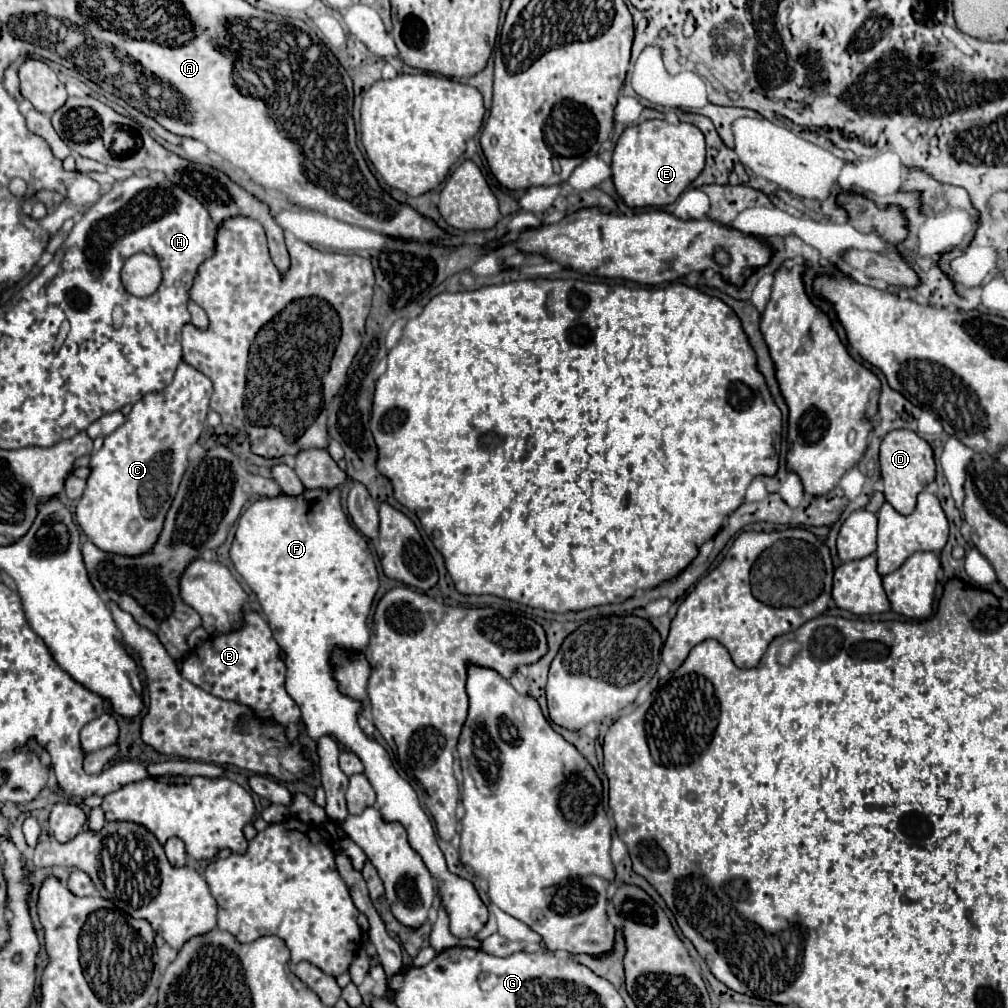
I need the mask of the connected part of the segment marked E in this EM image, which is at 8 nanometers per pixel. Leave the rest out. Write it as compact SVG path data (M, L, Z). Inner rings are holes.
M646 120L626 128L618 138L612 156L612 180L630 208L668 206L696 180L704 168L704 158L704 134L694 124Z

